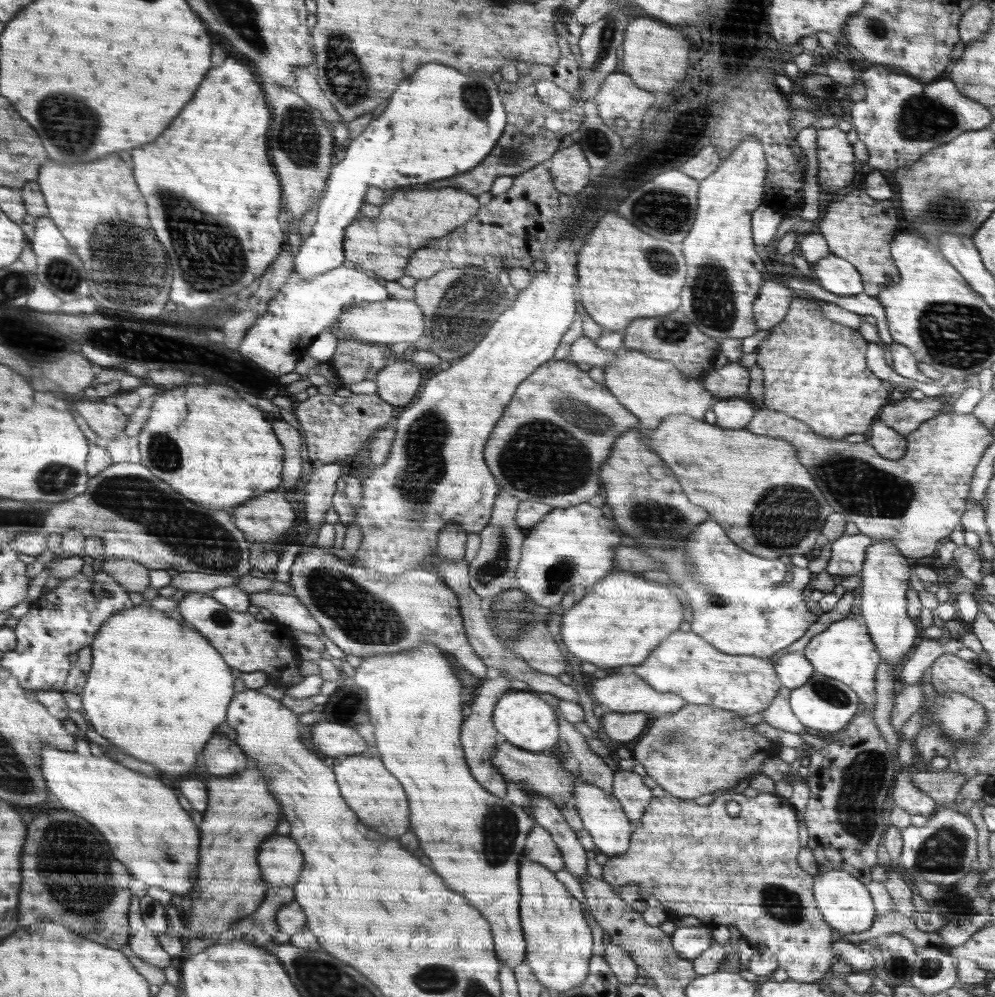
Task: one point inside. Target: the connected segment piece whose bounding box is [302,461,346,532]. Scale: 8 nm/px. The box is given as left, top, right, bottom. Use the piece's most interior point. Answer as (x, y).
(321, 487)

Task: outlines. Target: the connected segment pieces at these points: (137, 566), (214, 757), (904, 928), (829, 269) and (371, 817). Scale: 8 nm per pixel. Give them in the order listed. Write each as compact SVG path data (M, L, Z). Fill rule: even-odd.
M112 558L106 561L103 570L130 592L143 593L152 586L152 569L134 558Z
M224 734L215 735L208 744L204 756L206 756L205 765L212 776L234 776L242 774L248 766L246 756L242 753L242 746L230 736Z
M896 910L885 915L882 914L882 916L878 915L878 924L874 924L874 928L866 929L866 932L841 935L841 938L848 938L851 943L858 943L872 939L880 940L894 933L900 933L908 938L917 948L931 945L942 946L943 943L936 931L923 932L919 930L914 920Z
M830 253L818 260L811 270L820 281L820 286L828 293L846 296L865 290L861 274L841 256Z
M348 755L341 757L341 762L334 765L334 772L338 772L337 783L346 796L346 802L370 828L378 828L378 832L386 836L402 836L408 832L408 800L400 786L400 782L382 766L380 758L372 756Z

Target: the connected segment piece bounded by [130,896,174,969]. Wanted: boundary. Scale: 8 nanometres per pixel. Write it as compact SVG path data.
M134 896L132 912L130 912L131 947L144 962L162 969L168 968L174 962L172 960L173 956L162 946L159 935L145 923L144 913L142 908L140 908L142 904L142 898Z

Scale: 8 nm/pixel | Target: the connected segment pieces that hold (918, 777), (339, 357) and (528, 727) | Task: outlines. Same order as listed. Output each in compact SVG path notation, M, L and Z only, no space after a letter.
M916 771L912 773L914 786L922 792L929 793L938 804L948 807L956 798L959 798L959 790L966 783L966 778L958 772L950 771Z
M342 337L336 351L332 355L332 358L330 358L336 375L340 377L340 386L347 387L347 384L349 386L361 380L375 380L378 371L381 371L382 368L388 365L388 358L392 354L391 351L389 346L380 345L379 343L366 343Z
M532 691L506 692L494 708L494 725L505 741L520 749L540 753L558 742L559 722L556 710Z

